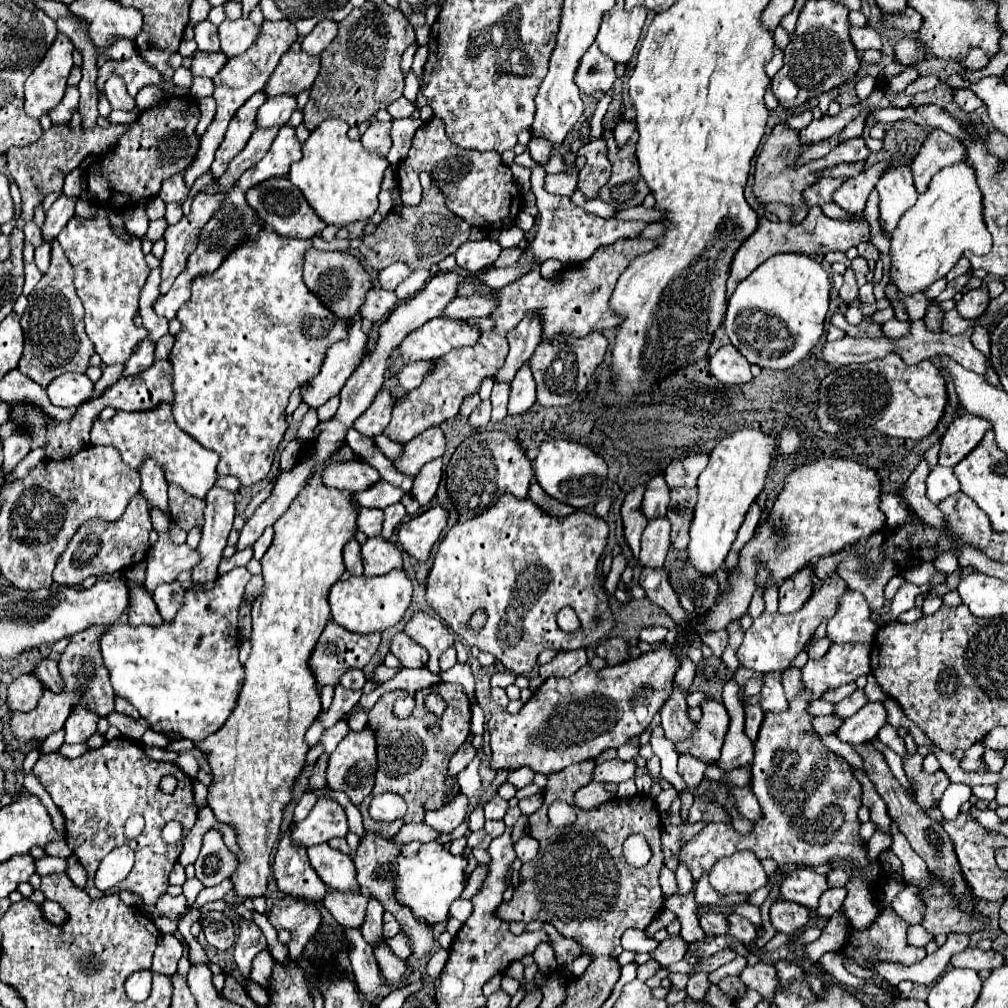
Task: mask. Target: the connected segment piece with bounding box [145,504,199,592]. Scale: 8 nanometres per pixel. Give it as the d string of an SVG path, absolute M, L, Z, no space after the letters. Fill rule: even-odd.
M147 504L151 510L151 524L153 530L159 534L157 542L151 546L147 554L147 578L145 578L145 588L153 592L159 584L173 582L179 572L183 570L193 570L199 562L199 552L191 550L187 544L175 546L171 538L167 538L167 528L169 522L155 510L155 506Z

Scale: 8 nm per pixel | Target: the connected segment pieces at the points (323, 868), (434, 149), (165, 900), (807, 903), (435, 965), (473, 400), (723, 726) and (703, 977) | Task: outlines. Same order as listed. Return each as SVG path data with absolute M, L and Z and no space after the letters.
M319 844L307 848L309 862L317 870L319 878L327 884L327 888L341 892L359 892L357 872L351 856L333 850L329 844Z
M433 116L429 122L423 122L415 132L413 146L407 158L399 164L397 178L401 188L401 202L407 206L417 206L421 202L421 184L419 172L425 170L431 176L431 182L443 192L447 208L477 228L507 226L521 208L519 190L513 184L509 166L501 164L501 156L495 152L477 152L463 150L455 146L447 134L443 120Z
M163 894L163 898L159 898L159 902L155 904L155 908L157 908L159 912L163 912L167 918L179 922L179 914L185 912L185 908L187 908L185 896L181 894L181 896L173 898L173 896L169 896L169 894Z
M799 868L781 884L781 898L797 902L809 910L817 910L821 894L829 888L827 876L817 874L813 868Z
M440 948L429 960L425 968L426 973L431 976L433 979L436 979L445 962L447 961L449 951L443 948Z
M477 393L467 396L461 404L459 413L465 417L468 417L480 404L480 402L481 398Z
M709 696L701 704L703 716L697 722L697 730L691 738L685 738L683 742L675 744L675 750L679 754L689 754L699 758L705 764L713 764L719 760L723 738L727 734L729 716L725 712L725 706L717 702L713 696Z
M699 972L695 976L689 978L689 984L687 984L687 996L691 998L703 998L705 992L709 988L709 980L707 980L707 974Z

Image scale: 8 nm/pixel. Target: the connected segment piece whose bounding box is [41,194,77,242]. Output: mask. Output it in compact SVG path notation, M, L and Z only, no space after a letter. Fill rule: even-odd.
M65 194L53 202L53 206L45 212L45 222L41 226L43 242L53 242L57 238L57 234L63 230L63 226L73 216L75 202L77 202L77 198L67 198Z

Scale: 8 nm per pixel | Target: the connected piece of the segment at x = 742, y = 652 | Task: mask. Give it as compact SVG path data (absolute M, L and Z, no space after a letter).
M831 574L831 578L827 578L821 584L821 588L813 592L809 602L801 610L797 610L793 614L763 612L761 616L757 616L753 620L753 626L749 630L745 630L743 644L737 648L737 660L739 660L741 668L749 668L749 670L757 670L757 672L773 672L773 670L783 672L785 668L789 668L789 662L803 650L803 646L809 642L811 634L821 624L821 620L829 620L831 614L835 614L837 600L845 590L847 590L845 582L841 578L837 578L837 574Z

